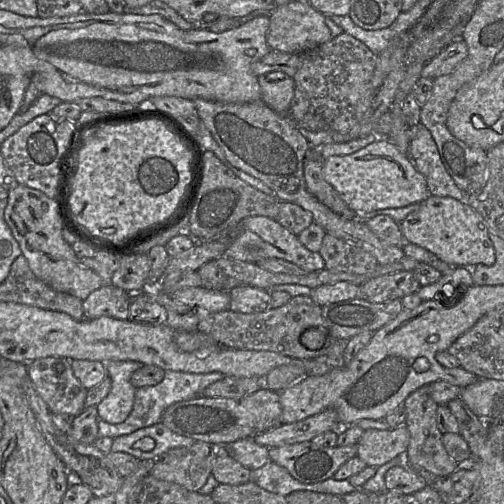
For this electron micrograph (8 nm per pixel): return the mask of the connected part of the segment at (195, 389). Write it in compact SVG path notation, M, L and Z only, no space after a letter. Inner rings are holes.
M166 370L163 380L157 385L136 389L132 411L124 422L119 424L109 424L99 419L98 436L114 439L122 435L133 433L141 428L155 425L161 421L163 414L171 405L200 396L208 386L224 377L225 375L220 372L199 374Z

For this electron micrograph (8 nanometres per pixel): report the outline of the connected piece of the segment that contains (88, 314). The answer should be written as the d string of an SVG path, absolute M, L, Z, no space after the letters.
M105 283L83 300L85 319L102 316L128 320L130 295L111 283Z

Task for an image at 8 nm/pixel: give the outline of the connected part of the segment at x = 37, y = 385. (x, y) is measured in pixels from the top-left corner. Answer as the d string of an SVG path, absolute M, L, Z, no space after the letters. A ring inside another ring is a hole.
M47 357L26 366L35 391L51 413L73 418L86 408L87 390L75 377L69 360Z

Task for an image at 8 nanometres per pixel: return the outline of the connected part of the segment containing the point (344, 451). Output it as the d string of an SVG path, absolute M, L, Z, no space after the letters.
M309 441L269 449L269 460L285 468L293 478L313 484L328 480L349 459L357 457L357 444L313 448Z

